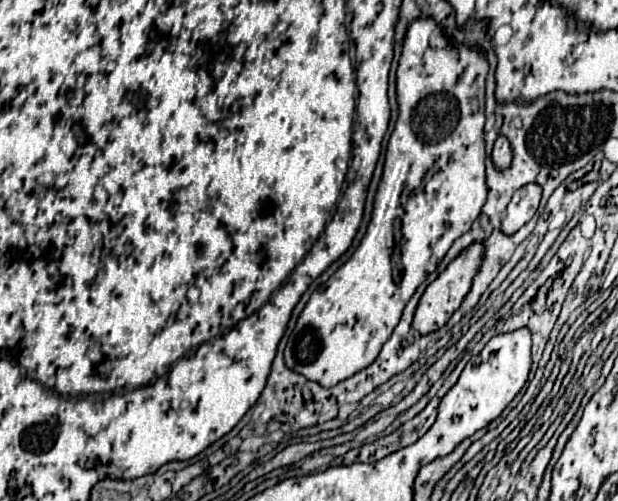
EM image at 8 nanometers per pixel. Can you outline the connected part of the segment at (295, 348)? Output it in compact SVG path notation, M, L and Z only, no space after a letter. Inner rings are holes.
M416 20L416 24L408 24L408 32L404 34L404 44L402 44L402 56L400 56L400 62L398 62L398 70L396 70L396 94L398 94L398 120L396 120L396 128L388 140L388 148L386 148L386 160L384 160L384 172L382 172L382 180L378 184L378 190L376 190L376 198L374 198L374 210L372 210L372 218L370 218L370 224L366 228L366 234L360 242L360 246L356 248L356 252L350 256L350 260L346 260L340 270L336 270L328 282L326 282L326 288L324 292L312 292L310 300L306 302L304 310L300 312L298 320L296 320L296 328L292 332L292 336L288 338L288 344L286 344L286 352L284 352L284 358L286 358L286 366L292 368L294 372L306 376L308 380L312 382L318 382L320 386L336 386L338 382L342 380L348 380L350 376L354 376L356 372L364 370L366 366L370 366L380 348L384 346L384 342L390 338L394 326L398 324L400 316L402 316L402 310L406 306L406 302L412 298L412 294L416 292L416 288L428 278L430 272L436 270L436 266L440 264L440 260L444 258L444 254L448 252L448 248L452 246L452 242L456 238L460 238L470 226L472 222L478 218L480 214L480 208L484 206L486 202L486 174L484 174L484 160L486 160L486 152L484 152L484 80L486 80L486 74L488 74L488 60L484 56L482 50L478 48L468 48L466 44L462 42L456 42L452 40L450 36L444 36L444 32L440 32L440 28L436 28L436 24L432 24L432 20ZM422 98L428 98L430 106L420 106L418 100ZM430 118L436 118L436 126L428 128L432 132L424 134L422 128L424 124L428 122L430 124Z

